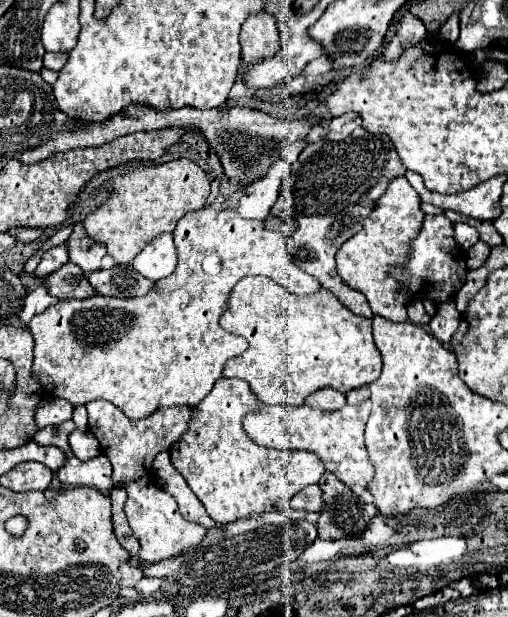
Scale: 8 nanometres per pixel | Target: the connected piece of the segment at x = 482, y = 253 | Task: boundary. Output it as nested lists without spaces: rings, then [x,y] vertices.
[[[480,240],[466,252],[466,264],[468,264],[468,268],[480,268],[488,256],[490,256],[490,248],[488,248],[488,244]]]

